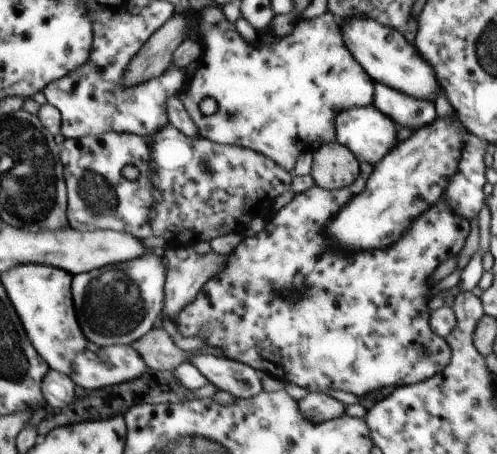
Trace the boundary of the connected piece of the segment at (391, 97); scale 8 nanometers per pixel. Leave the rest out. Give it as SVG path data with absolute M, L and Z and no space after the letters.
M380 82L374 83L373 105L382 114L388 114L396 124L418 130L436 120L436 108L430 100L420 100L404 92L396 92Z

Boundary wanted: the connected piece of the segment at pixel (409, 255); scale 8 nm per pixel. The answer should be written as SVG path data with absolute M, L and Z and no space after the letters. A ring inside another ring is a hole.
M366 162L360 164L359 175L351 185L332 190L326 190L321 186L314 185L307 191L300 194L295 194L292 200L281 208L278 213L271 216L264 228L255 236L244 237L238 244L238 248L227 254L225 267L220 272L210 278L202 290L194 298L194 302L191 302L188 306L185 306L178 312L178 316L174 316L173 322L176 325L178 332L184 337L199 337L205 342L205 346L218 348L222 350L223 357L247 364L257 371L261 371L262 374L270 376L270 378L276 377L278 380L284 383L292 382L306 388L309 392L328 392L329 390L340 390L346 393L356 394L360 397L362 394L368 394L368 390L376 390L376 388L386 388L388 386L394 386L395 388L401 386L408 386L409 384L416 384L417 382L424 382L436 374L440 374L441 370L444 370L448 364L450 364L451 350L445 339L440 338L430 326L430 309L428 302L430 302L430 291L434 284L430 282L434 270L438 268L441 262L448 260L452 256L456 256L460 253L460 250L464 247L466 238L470 233L470 220L462 218L462 216L456 216L450 206L446 204L444 198L440 198L436 204L433 204L426 212L423 212L410 224L410 228L402 234L402 238L398 242L394 242L392 246L384 248L384 250L374 250L374 252L358 252L358 254L346 254L342 250L328 250L328 248L334 248L332 242L326 238L324 234L324 226L340 212L342 206L346 206L354 196L360 194L364 188L370 174L374 170L374 165ZM284 288L288 290L300 290L300 300L290 304L288 298L284 298L284 294L281 294Z

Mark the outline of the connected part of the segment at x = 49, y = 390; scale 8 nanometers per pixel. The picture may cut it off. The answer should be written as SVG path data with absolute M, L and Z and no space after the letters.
M50 369L43 381L43 394L47 399L47 409L64 408L72 404L76 385L69 375Z

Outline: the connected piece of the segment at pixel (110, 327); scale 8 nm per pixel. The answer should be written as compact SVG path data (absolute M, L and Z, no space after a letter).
M149 249L132 262L76 274L75 308L87 338L99 347L119 347L130 346L150 333L154 320L162 316L165 309L166 265L162 252Z

